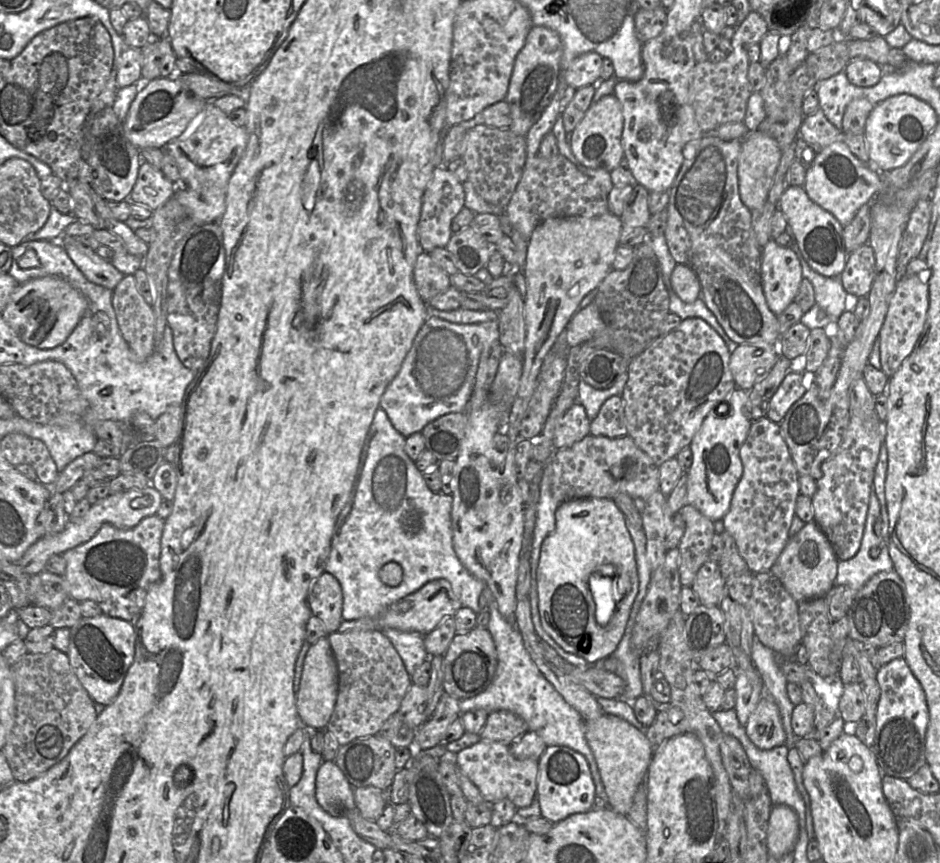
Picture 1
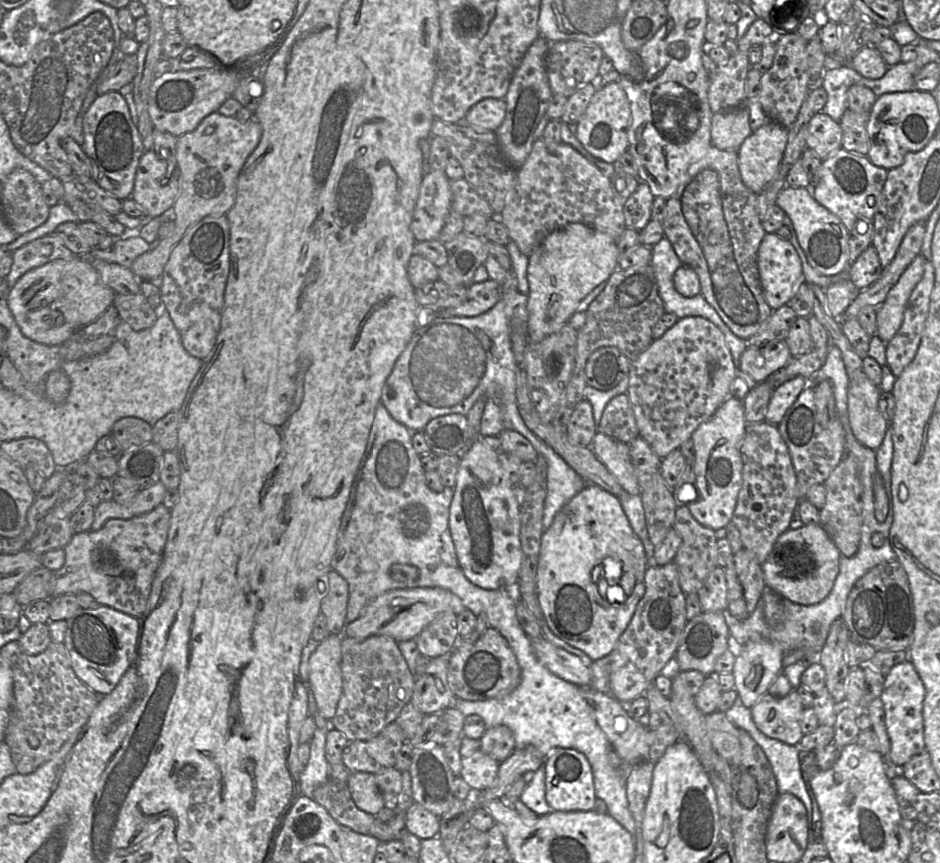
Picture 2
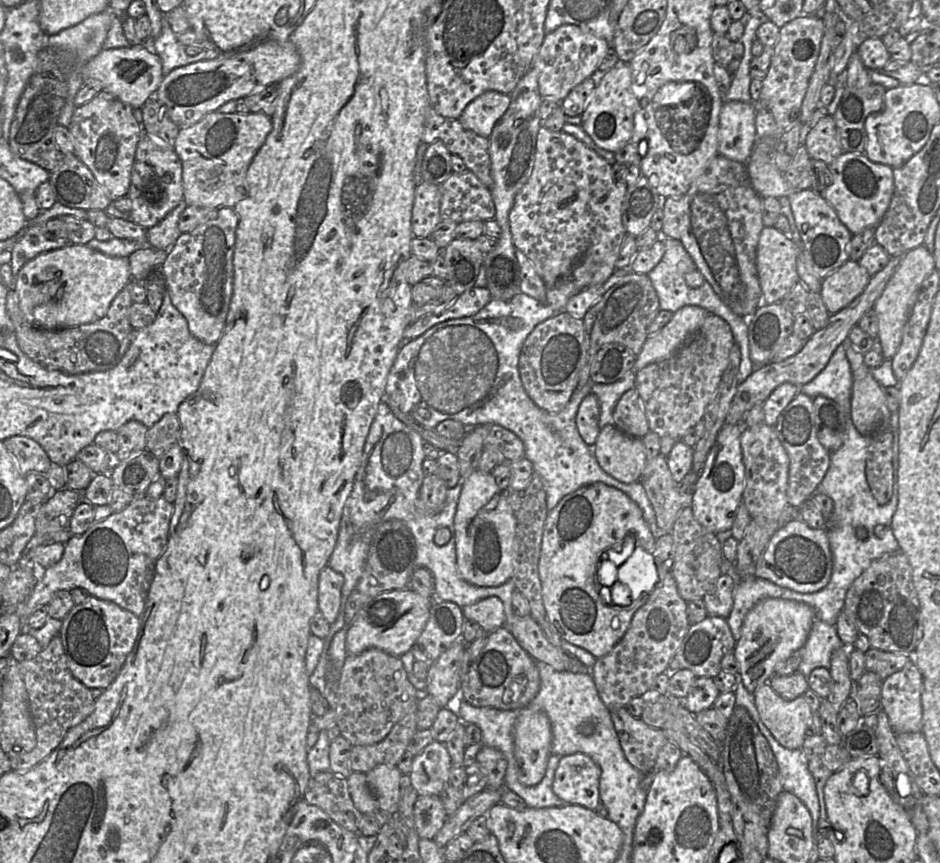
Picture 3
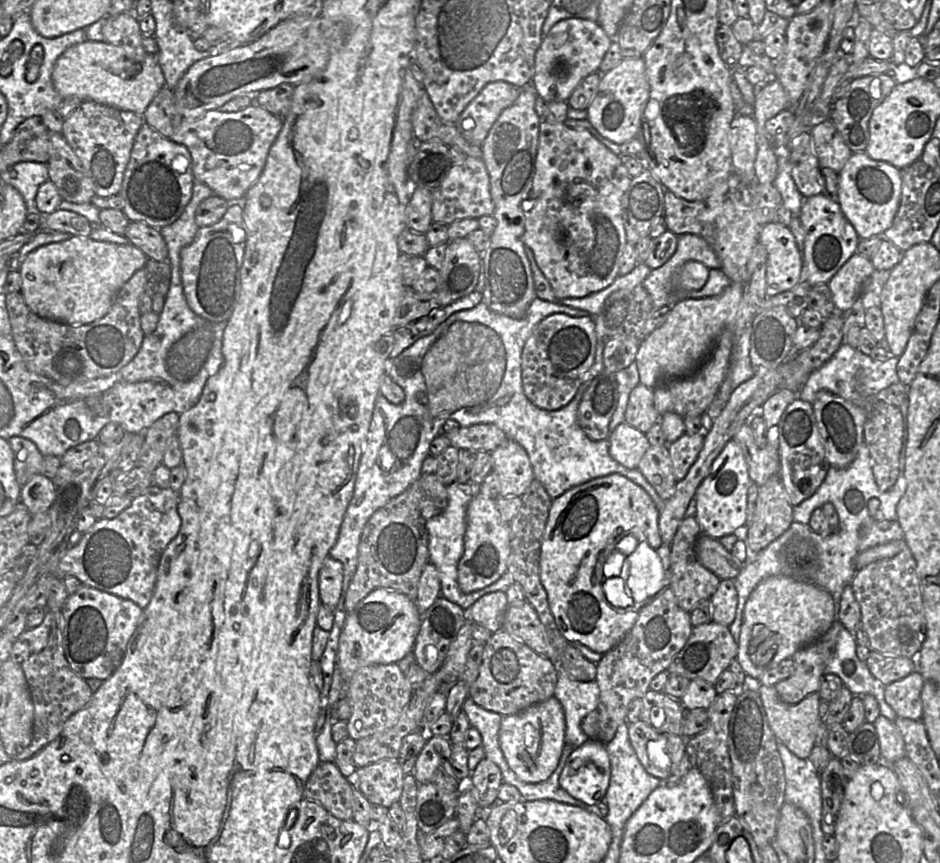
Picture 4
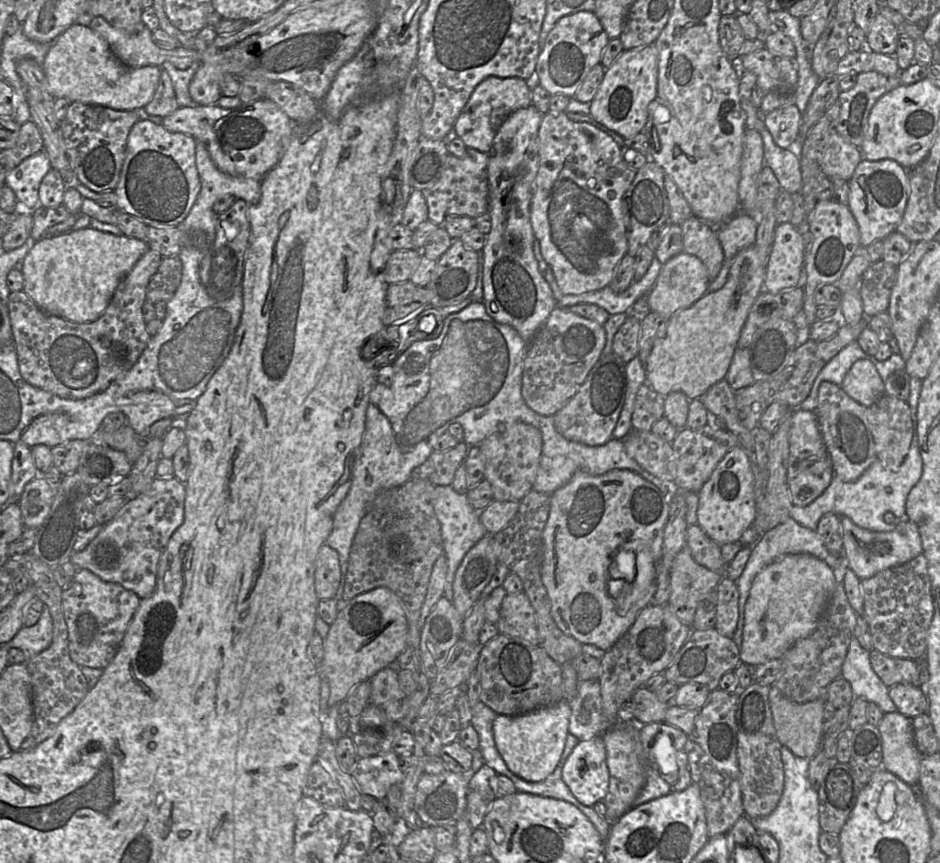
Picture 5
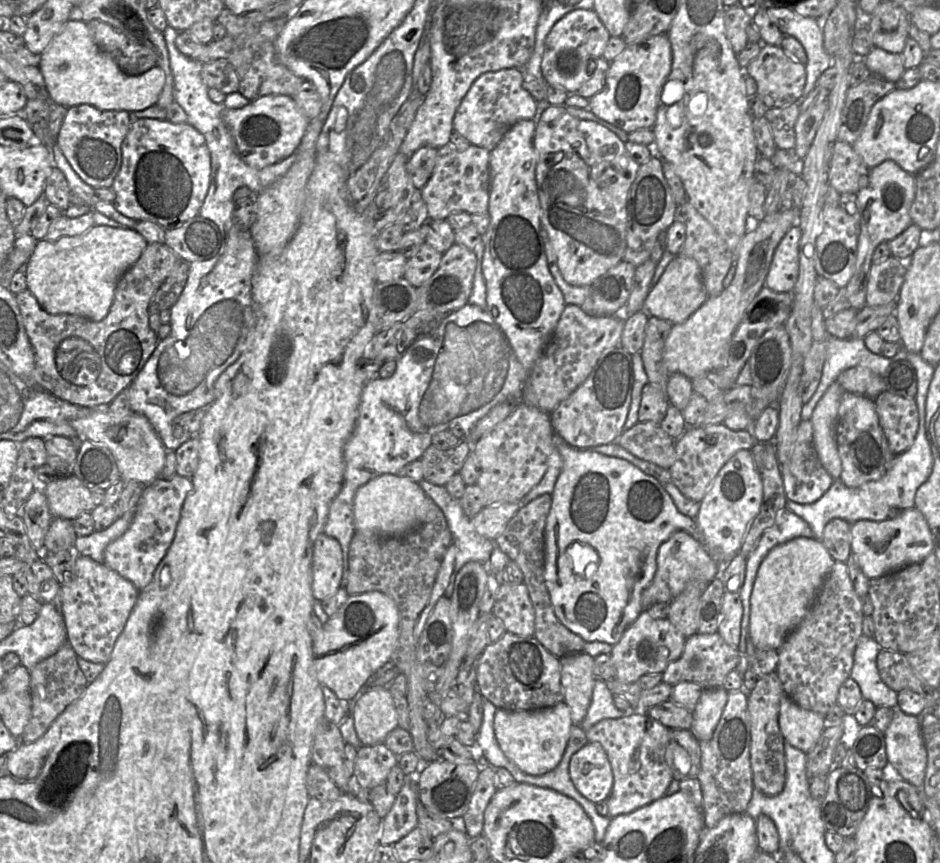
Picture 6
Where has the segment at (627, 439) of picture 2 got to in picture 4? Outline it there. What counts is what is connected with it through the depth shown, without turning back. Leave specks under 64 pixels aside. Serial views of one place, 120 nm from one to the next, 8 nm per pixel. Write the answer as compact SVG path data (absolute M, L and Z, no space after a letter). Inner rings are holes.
M640 383L630 393L625 423L646 434L654 424L660 422L660 417L654 406L653 388Z

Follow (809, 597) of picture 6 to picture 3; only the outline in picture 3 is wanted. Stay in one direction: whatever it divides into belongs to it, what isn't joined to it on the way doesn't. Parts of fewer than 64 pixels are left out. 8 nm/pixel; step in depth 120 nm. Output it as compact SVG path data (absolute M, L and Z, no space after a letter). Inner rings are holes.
M782 598L763 599L749 611L733 652L739 666L739 681L750 693L769 682L778 666L804 646L815 619L815 611L810 605Z

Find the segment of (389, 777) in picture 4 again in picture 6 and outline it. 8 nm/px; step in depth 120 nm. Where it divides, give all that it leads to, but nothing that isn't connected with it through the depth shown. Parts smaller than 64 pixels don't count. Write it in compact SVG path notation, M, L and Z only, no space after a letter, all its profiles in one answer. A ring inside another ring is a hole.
M384 743L361 746L357 750L353 784L373 789L387 782L391 768L398 764L398 757Z

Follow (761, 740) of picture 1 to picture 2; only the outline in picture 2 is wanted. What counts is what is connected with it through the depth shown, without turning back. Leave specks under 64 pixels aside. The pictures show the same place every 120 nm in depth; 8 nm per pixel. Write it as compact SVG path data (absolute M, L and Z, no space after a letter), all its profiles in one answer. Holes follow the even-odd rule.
M793 690L783 698L764 694L751 713L756 727L767 737L796 746L804 736L800 726L804 708L799 694Z

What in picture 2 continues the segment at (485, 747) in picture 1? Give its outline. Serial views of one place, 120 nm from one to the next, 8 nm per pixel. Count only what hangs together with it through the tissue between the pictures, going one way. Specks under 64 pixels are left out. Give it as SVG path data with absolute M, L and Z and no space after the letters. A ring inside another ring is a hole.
M481 751L462 757L461 777L471 790L482 791L492 786L497 778L500 763Z

